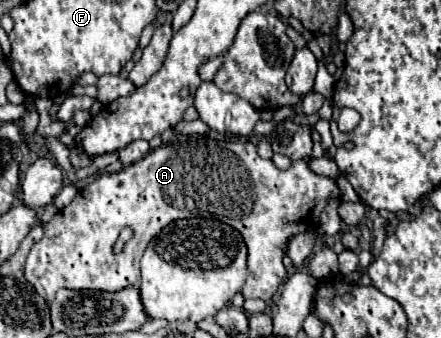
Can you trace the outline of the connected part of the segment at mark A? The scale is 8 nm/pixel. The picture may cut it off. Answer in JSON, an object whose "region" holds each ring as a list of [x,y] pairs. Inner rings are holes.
{"region":[[[199,135],[199,137],[189,137],[189,139],[185,139],[185,141],[177,141],[177,143],[169,143],[169,145],[163,145],[163,147],[159,147],[159,149],[153,149],[153,151],[149,151],[143,159],[139,159],[137,163],[125,167],[123,171],[111,173],[111,175],[101,175],[101,177],[93,179],[91,183],[87,183],[85,187],[81,187],[79,193],[73,197],[73,201],[71,201],[65,209],[61,209],[49,223],[43,225],[45,237],[43,237],[41,241],[37,241],[37,243],[31,247],[29,255],[27,255],[25,279],[35,287],[35,291],[37,291],[41,297],[45,297],[45,301],[53,301],[57,289],[61,289],[61,287],[65,287],[65,289],[77,289],[77,291],[79,291],[79,289],[91,289],[91,291],[111,291],[111,293],[121,291],[121,289],[127,289],[127,287],[133,287],[133,285],[139,283],[139,277],[141,277],[141,275],[139,275],[139,259],[141,259],[141,255],[143,255],[143,251],[145,251],[145,245],[147,245],[163,227],[167,227],[171,221],[177,221],[177,219],[205,217],[205,213],[209,213],[211,217],[217,217],[217,219],[225,221],[227,225],[231,225],[233,229],[237,229],[237,231],[241,233],[245,245],[247,245],[247,269],[249,269],[249,275],[247,275],[247,283],[243,285],[243,291],[241,291],[243,297],[245,297],[245,299],[255,299],[255,297],[257,297],[257,299],[269,301],[269,299],[275,295],[277,285],[285,281],[283,255],[285,255],[285,247],[287,247],[287,243],[289,243],[289,233],[291,233],[291,231],[293,231],[293,233],[301,233],[301,231],[309,231],[309,229],[313,229],[313,231],[319,229],[319,223],[321,223],[319,217],[321,217],[323,209],[327,207],[329,199],[337,199],[337,201],[339,201],[339,197],[341,197],[335,179],[313,173],[311,167],[309,167],[309,161],[311,161],[311,157],[309,157],[309,159],[301,159],[301,161],[293,161],[291,167],[283,171],[283,169],[277,169],[277,165],[273,165],[271,159],[259,157],[257,147],[255,147],[251,141],[219,141],[219,139],[205,137],[205,135],[203,135],[203,137],[201,137],[201,135]],[[123,227],[131,227],[131,229],[133,229],[133,239],[125,243],[125,247],[123,247],[123,251],[121,251],[119,255],[113,255],[113,253],[111,253],[111,247],[113,247],[113,243],[119,239],[119,233],[121,233]]]}

